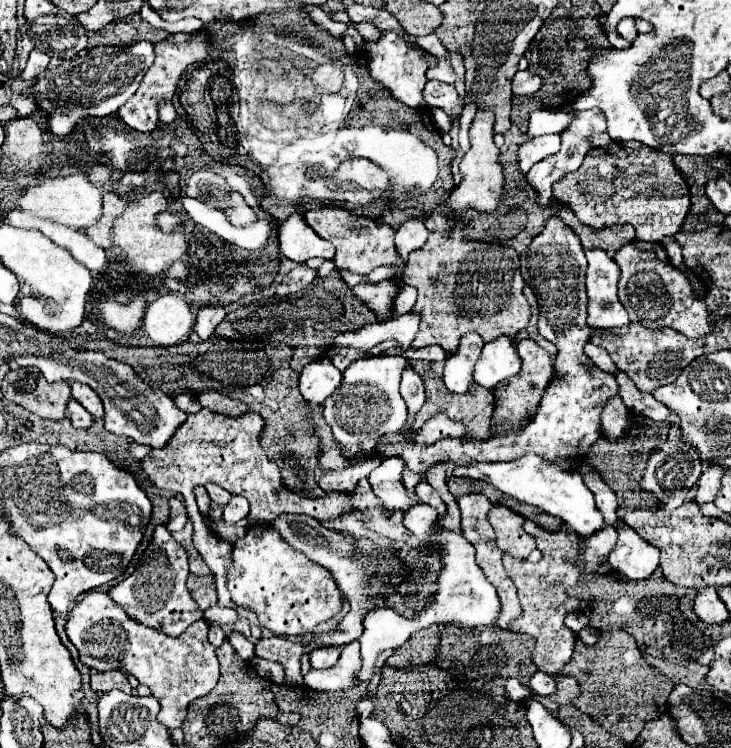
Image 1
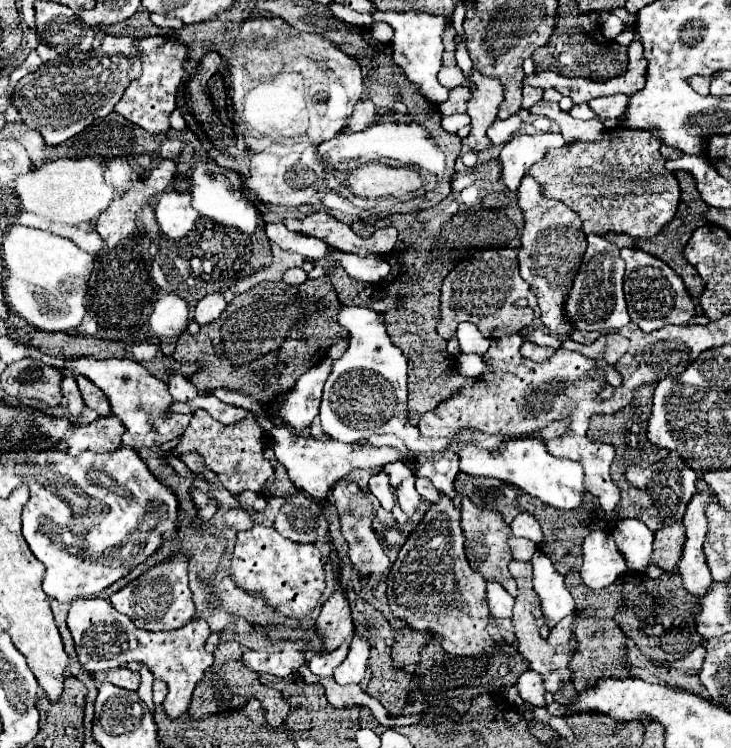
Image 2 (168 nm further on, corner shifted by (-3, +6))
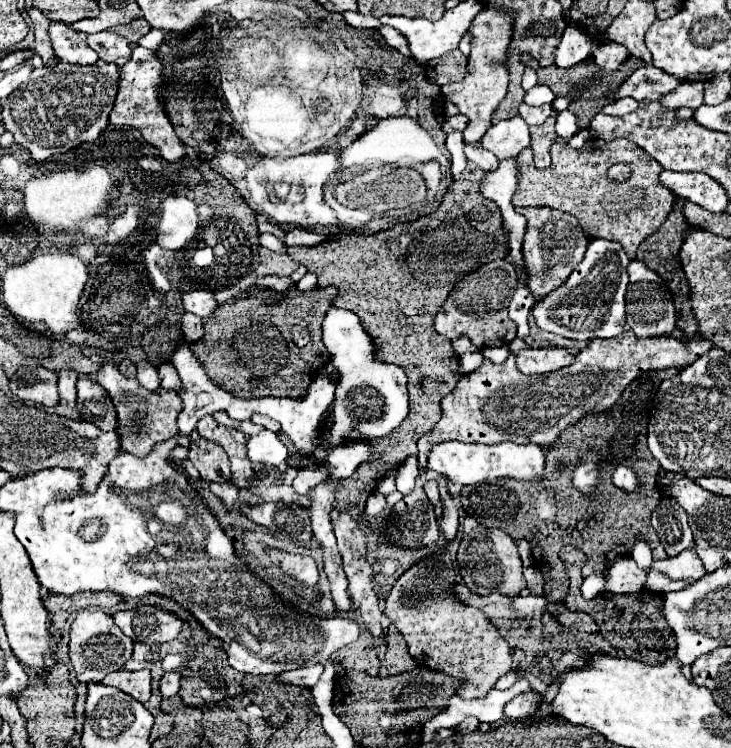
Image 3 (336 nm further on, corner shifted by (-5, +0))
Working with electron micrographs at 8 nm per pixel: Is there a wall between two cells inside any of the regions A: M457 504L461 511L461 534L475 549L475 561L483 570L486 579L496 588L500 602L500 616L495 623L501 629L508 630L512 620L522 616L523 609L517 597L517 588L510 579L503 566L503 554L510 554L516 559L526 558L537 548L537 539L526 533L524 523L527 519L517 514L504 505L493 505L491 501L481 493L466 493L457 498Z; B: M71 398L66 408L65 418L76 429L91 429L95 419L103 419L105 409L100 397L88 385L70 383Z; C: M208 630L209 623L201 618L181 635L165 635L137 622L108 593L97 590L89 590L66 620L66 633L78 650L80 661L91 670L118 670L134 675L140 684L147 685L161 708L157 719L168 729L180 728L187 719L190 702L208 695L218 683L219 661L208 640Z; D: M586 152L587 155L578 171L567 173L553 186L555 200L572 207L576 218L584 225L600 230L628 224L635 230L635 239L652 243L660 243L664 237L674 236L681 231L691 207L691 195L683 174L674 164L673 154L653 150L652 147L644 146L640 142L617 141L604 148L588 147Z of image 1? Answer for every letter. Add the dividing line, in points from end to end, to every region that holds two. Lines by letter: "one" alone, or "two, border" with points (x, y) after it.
A: two, border (493, 505), (487, 513), (487, 519), (493, 529), (496, 545), (503, 553)
B: two, border (71, 398), (77, 400), (95, 418)
C: one
D: one

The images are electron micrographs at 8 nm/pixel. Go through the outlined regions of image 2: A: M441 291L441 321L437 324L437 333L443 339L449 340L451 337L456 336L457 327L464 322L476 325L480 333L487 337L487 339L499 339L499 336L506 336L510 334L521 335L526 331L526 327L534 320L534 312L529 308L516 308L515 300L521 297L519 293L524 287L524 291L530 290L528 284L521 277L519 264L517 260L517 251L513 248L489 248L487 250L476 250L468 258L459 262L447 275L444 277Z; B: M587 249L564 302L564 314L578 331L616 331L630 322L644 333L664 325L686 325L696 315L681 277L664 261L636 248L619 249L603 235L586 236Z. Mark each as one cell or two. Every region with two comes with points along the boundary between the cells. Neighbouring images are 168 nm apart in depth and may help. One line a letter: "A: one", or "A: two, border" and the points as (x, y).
A: one
B: two, border (620, 249), (620, 257), (625, 264), (623, 271), (623, 294), (626, 311), (631, 321)

